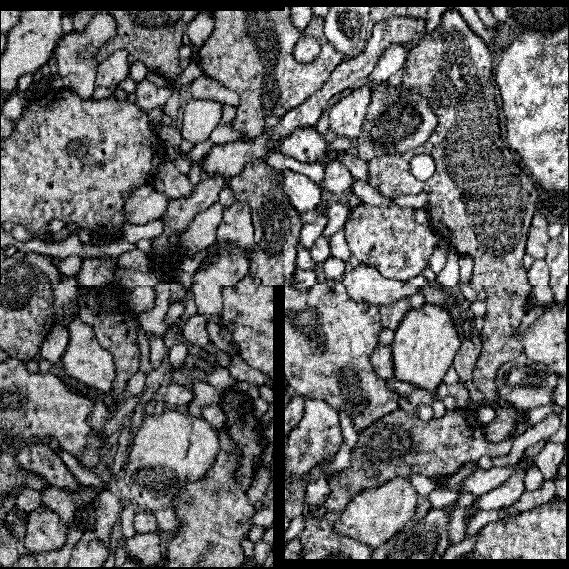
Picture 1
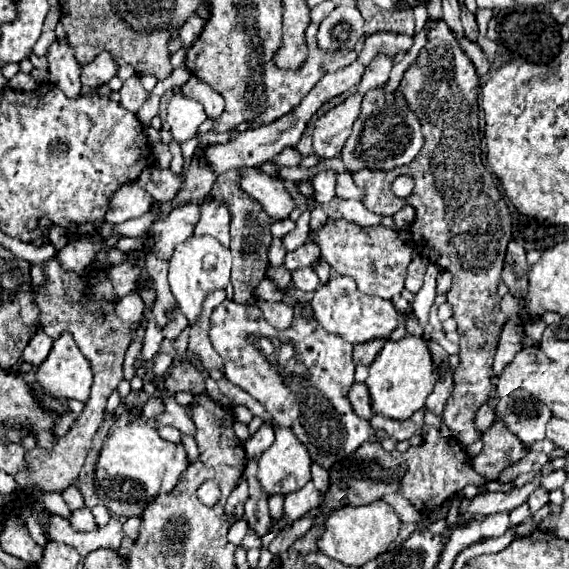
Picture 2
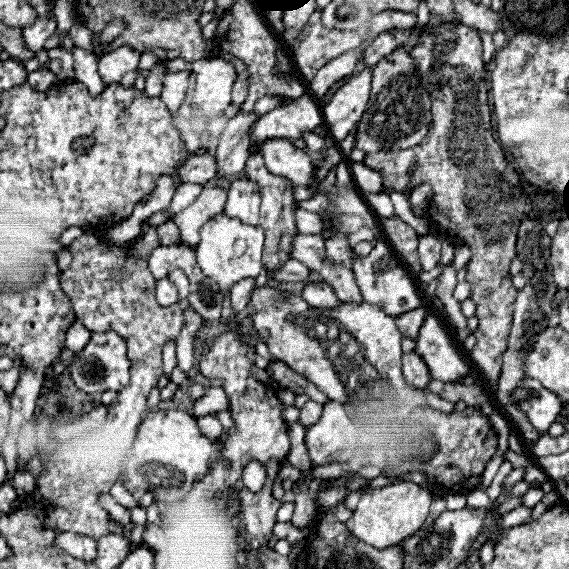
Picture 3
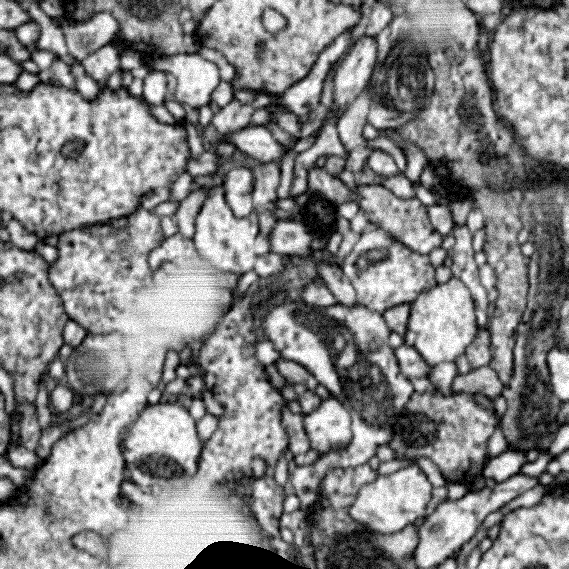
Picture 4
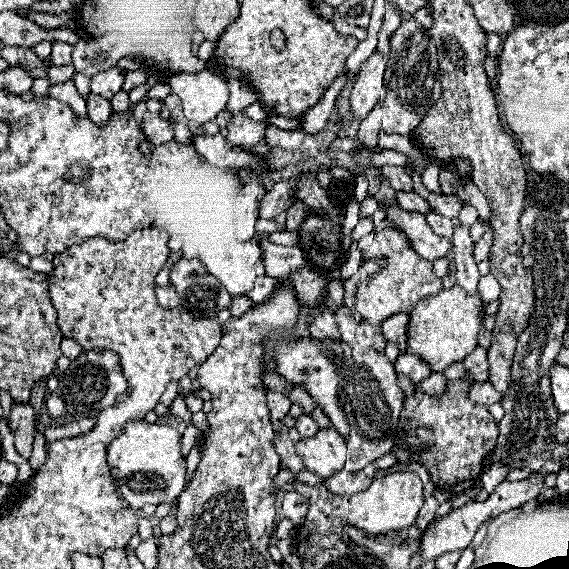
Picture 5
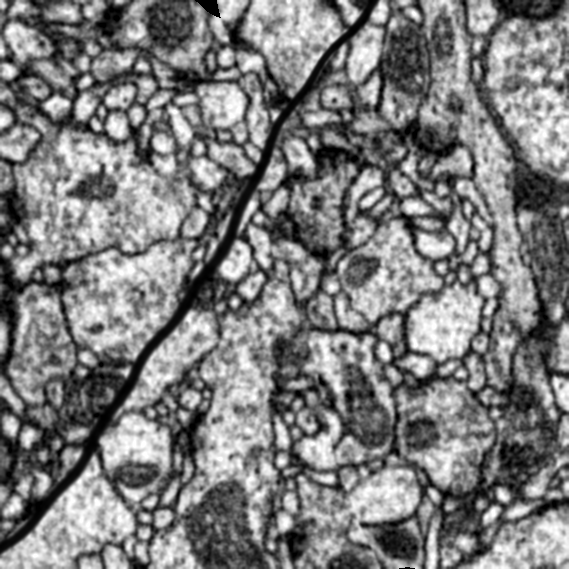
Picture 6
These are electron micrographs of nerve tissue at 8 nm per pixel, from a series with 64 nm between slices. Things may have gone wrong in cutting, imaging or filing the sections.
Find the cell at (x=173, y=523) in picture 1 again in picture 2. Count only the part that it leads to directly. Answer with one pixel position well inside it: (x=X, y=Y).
(x=132, y=527)

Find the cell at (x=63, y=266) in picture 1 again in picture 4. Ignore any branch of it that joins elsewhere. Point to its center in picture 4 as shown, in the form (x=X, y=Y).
(x=24, y=239)

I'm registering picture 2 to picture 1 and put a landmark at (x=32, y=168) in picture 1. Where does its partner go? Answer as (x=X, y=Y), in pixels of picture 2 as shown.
(x=13, y=159)

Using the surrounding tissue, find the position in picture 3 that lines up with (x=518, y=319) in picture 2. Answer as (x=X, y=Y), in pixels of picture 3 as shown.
(x=534, y=294)

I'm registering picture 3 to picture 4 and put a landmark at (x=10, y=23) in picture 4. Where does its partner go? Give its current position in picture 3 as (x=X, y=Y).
(x=22, y=25)

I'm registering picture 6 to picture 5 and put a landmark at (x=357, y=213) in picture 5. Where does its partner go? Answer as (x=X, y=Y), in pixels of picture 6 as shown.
(x=351, y=191)

